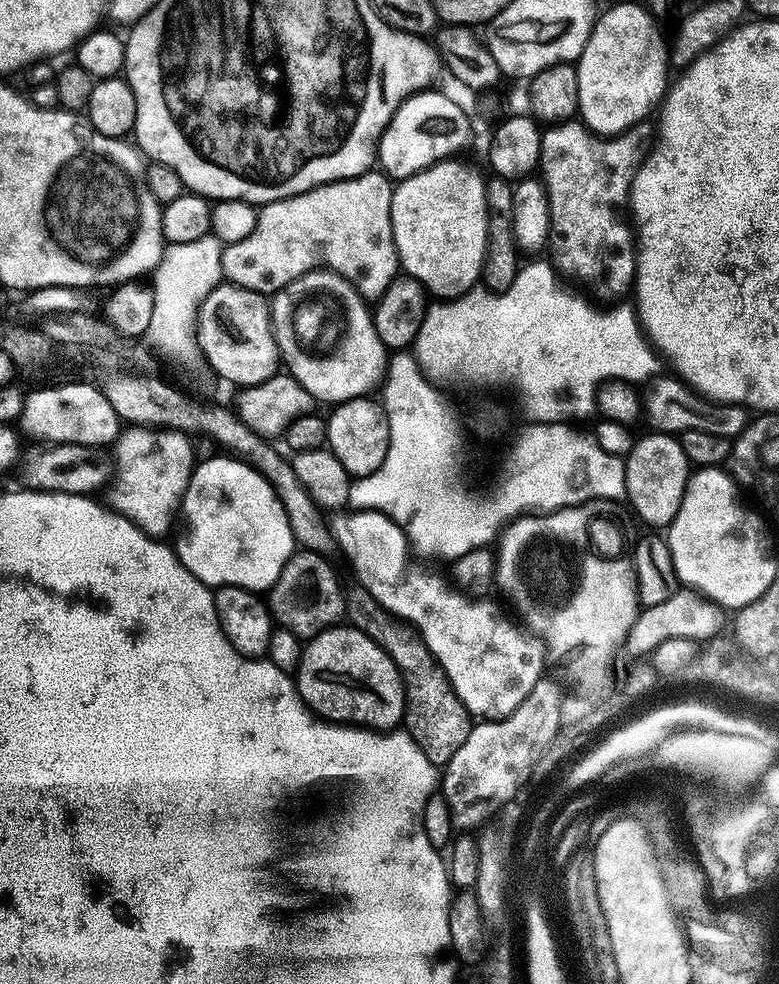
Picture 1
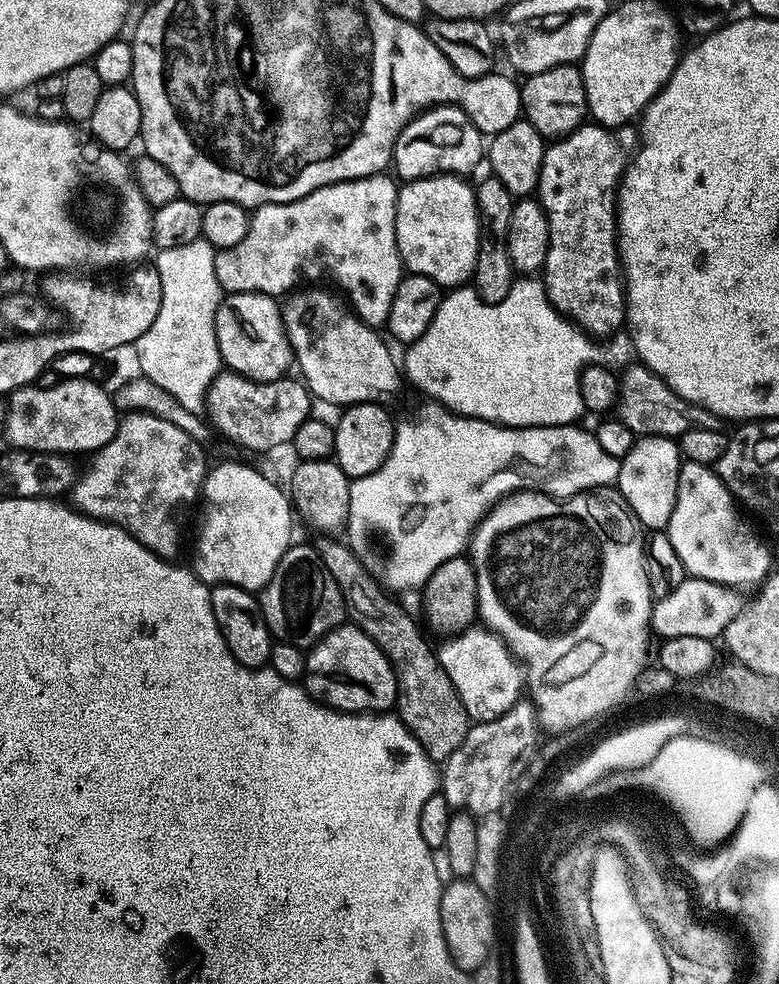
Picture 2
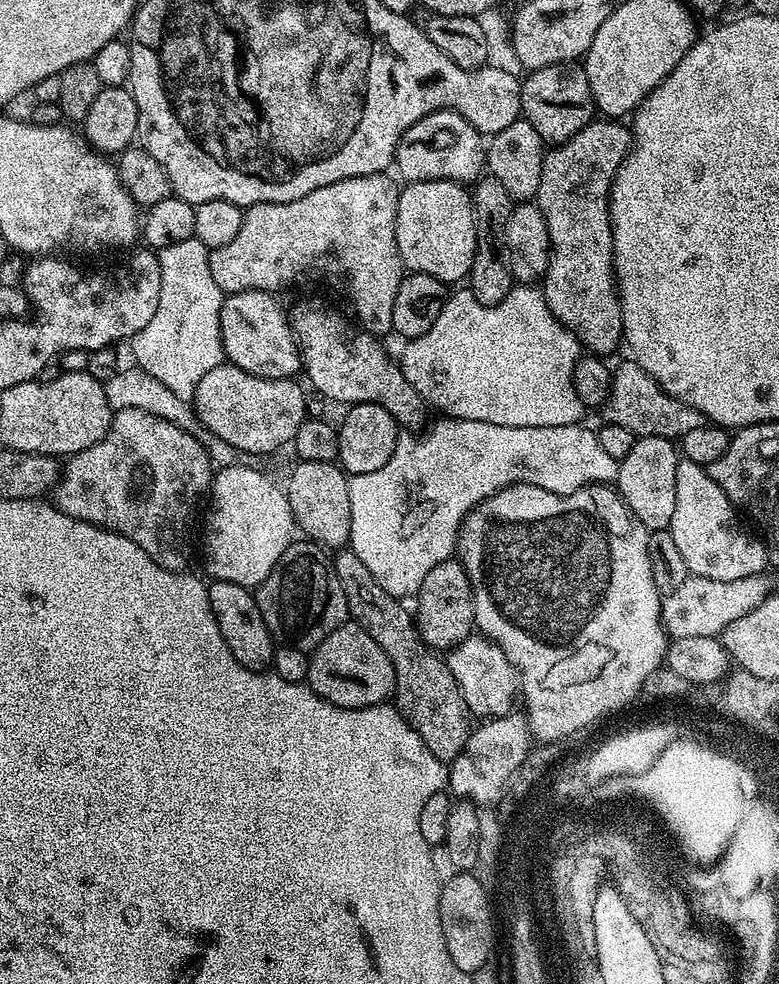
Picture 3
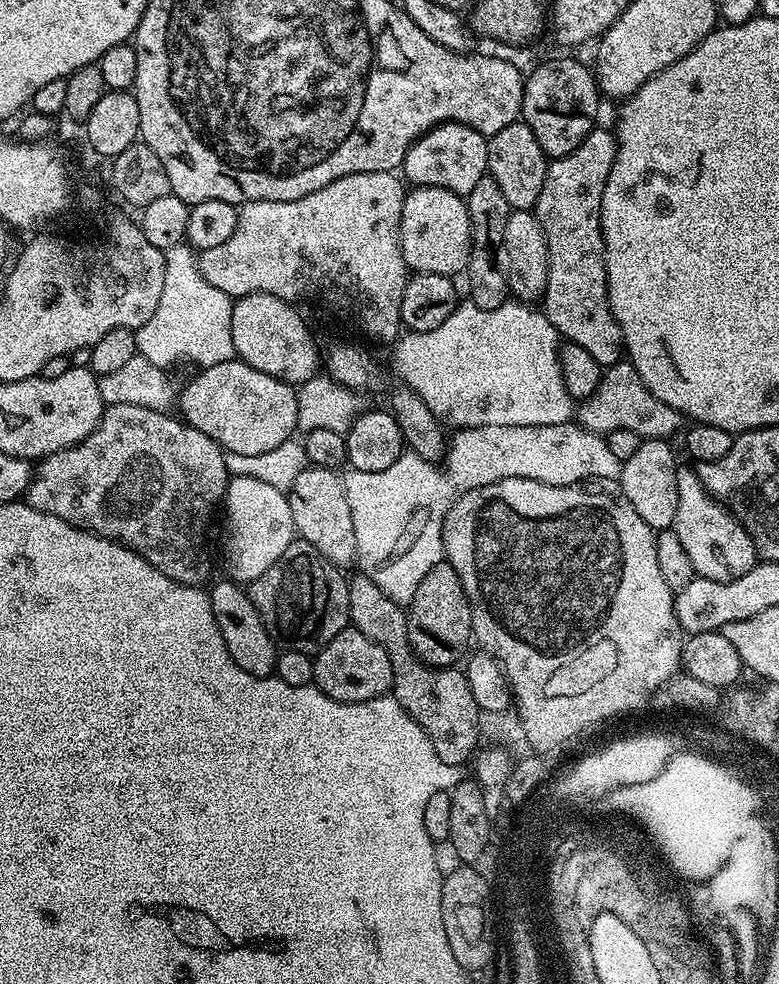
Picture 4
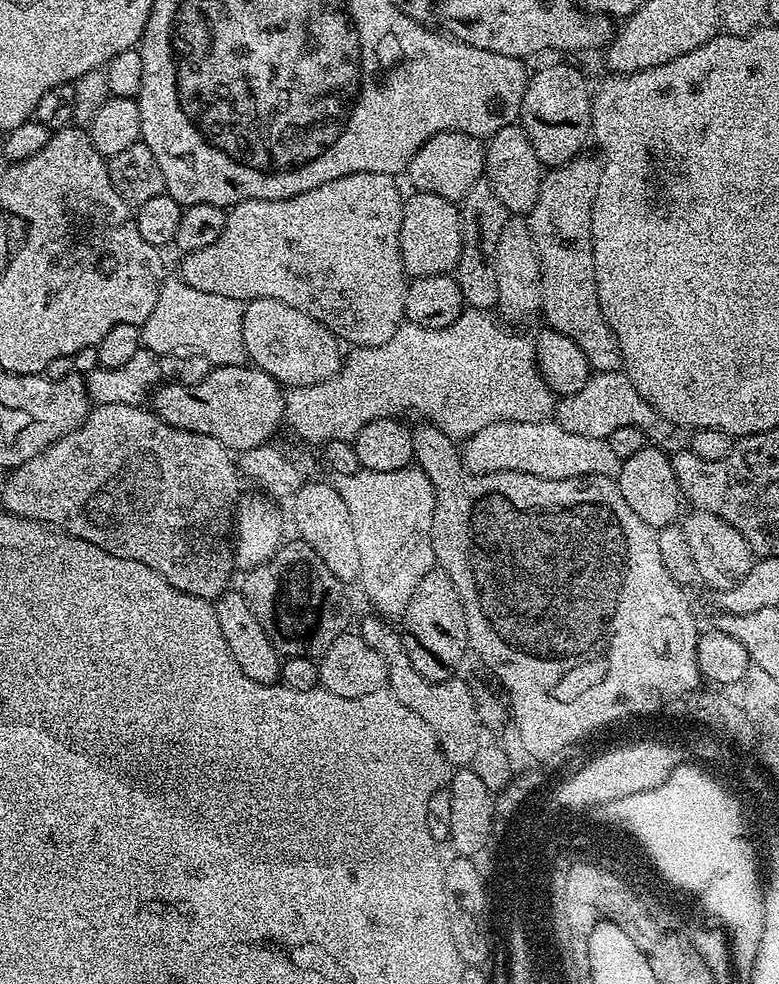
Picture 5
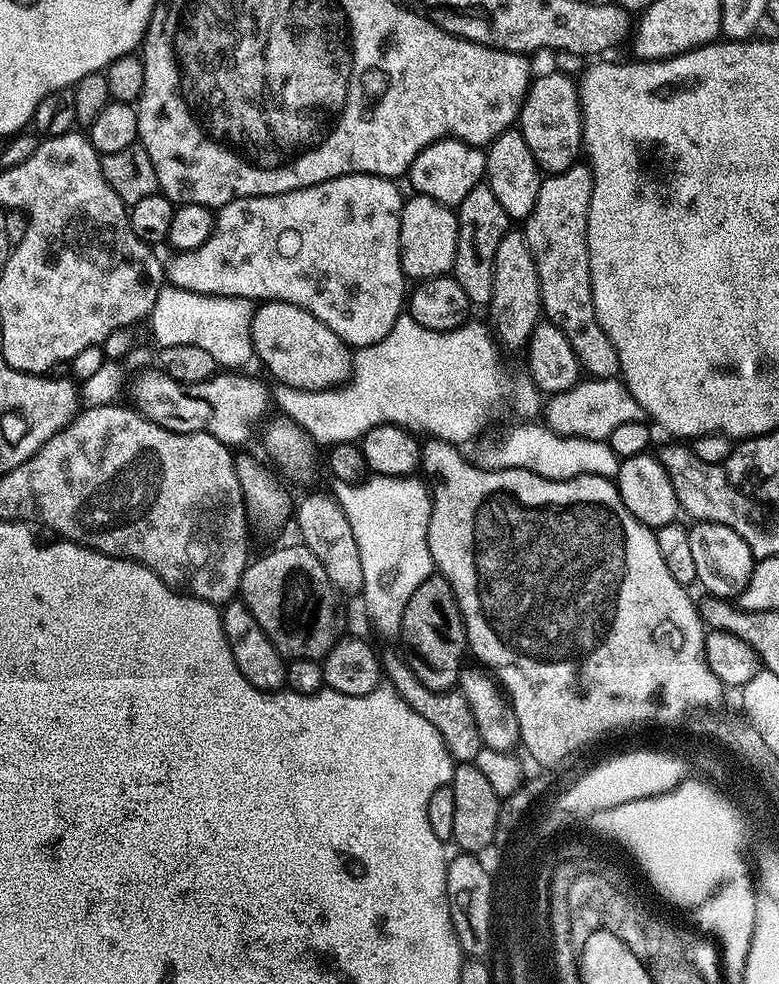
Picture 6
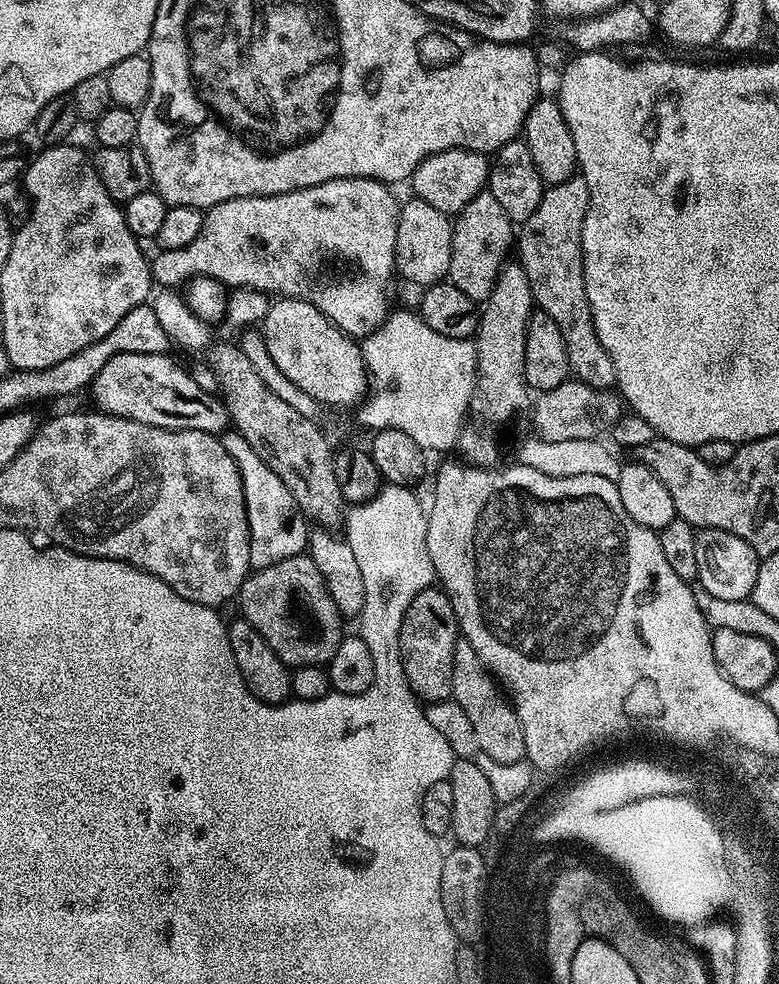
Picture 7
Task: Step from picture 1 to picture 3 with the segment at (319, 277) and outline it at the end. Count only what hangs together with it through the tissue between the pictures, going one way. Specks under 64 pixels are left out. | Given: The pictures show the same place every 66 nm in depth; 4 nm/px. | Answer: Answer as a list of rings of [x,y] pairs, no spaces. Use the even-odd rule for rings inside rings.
[[[300,300],[290,308],[290,323],[292,333],[296,335],[296,342],[300,346],[300,358],[303,371],[308,371],[308,380],[328,400],[337,400],[343,406],[353,404],[377,404],[390,410],[397,425],[409,433],[416,434],[429,423],[429,405],[420,391],[413,386],[404,376],[404,369],[395,359],[388,357],[388,352],[383,348],[377,337],[361,330],[351,319],[348,320],[340,312],[335,312],[328,304],[320,300]]]

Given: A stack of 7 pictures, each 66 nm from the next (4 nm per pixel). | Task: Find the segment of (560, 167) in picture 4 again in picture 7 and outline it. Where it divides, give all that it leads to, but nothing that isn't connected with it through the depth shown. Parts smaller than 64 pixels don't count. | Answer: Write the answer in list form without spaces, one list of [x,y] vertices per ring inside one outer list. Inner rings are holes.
[[[577,174],[566,182],[547,185],[542,194],[542,202],[538,202],[538,210],[530,214],[525,224],[519,225],[518,263],[529,279],[539,311],[550,314],[550,318],[554,318],[554,326],[562,330],[569,373],[591,388],[612,390],[616,388],[614,361],[610,354],[606,354],[606,346],[598,342],[590,302],[586,298],[582,222],[586,222],[589,206],[590,190],[583,176]]]

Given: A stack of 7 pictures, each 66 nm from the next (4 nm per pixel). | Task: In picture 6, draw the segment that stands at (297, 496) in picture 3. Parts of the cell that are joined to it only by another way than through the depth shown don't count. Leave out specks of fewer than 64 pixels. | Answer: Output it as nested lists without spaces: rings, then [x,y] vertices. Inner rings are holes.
[[[325,494],[308,496],[301,504],[299,501],[294,508],[294,528],[295,524],[300,531],[299,539],[310,550],[310,554],[314,554],[318,562],[322,562],[326,578],[330,578],[336,591],[345,597],[359,597],[364,591],[362,558],[358,558],[358,542],[354,542],[354,530],[350,530],[350,522],[346,522],[346,514],[336,497]]]

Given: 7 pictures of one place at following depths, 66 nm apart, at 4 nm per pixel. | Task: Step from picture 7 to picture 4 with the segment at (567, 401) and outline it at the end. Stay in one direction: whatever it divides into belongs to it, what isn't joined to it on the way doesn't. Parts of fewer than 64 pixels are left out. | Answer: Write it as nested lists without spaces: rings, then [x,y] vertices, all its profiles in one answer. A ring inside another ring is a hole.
[[[621,362],[611,365],[601,375],[598,390],[590,398],[579,401],[578,423],[588,432],[597,432],[603,437],[614,430],[630,430],[641,438],[668,440],[676,431],[681,431],[682,417],[674,406],[666,406],[662,398],[654,398],[654,394],[646,390],[638,370],[634,370],[631,362]]]

